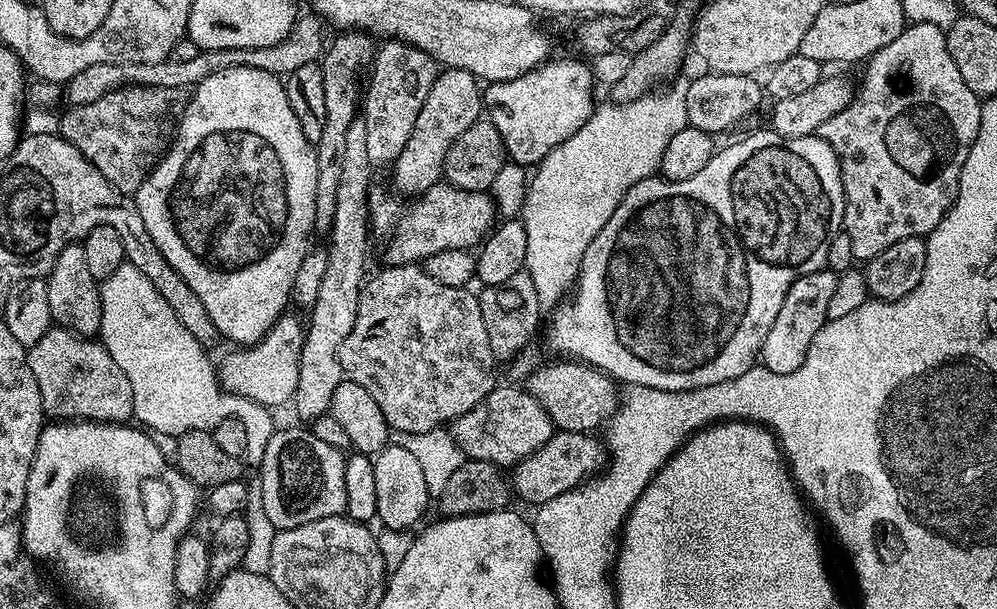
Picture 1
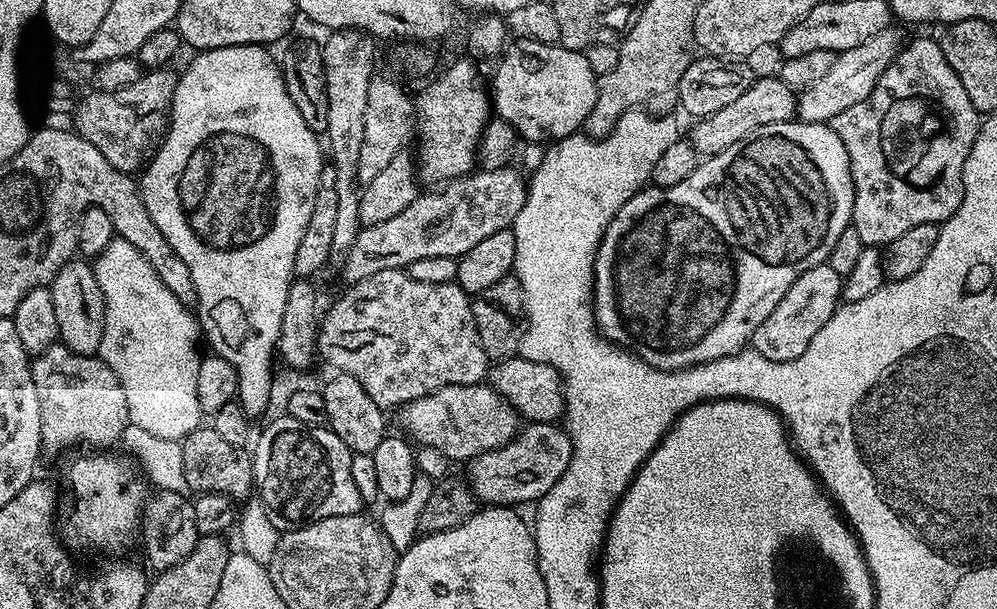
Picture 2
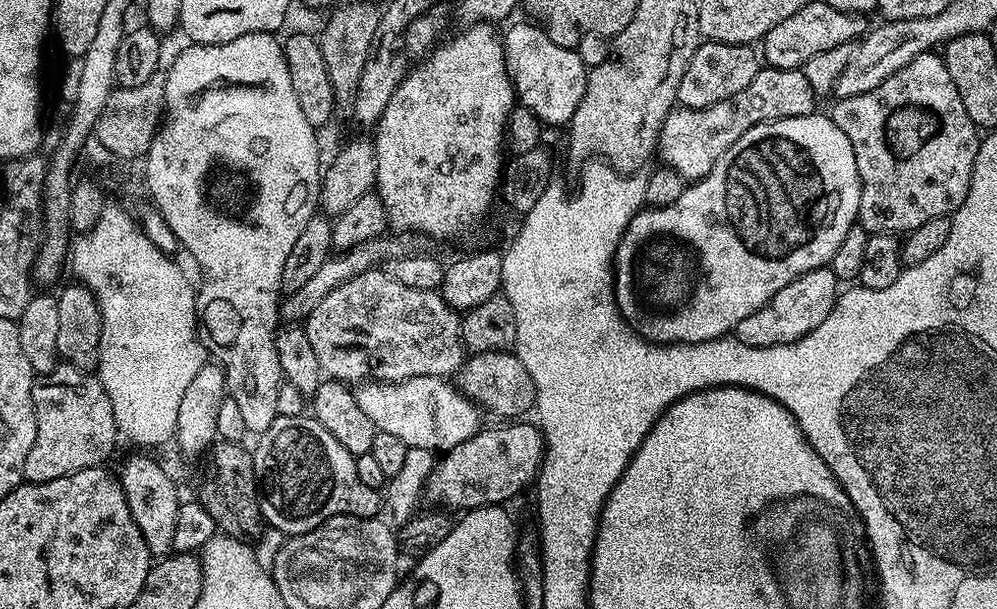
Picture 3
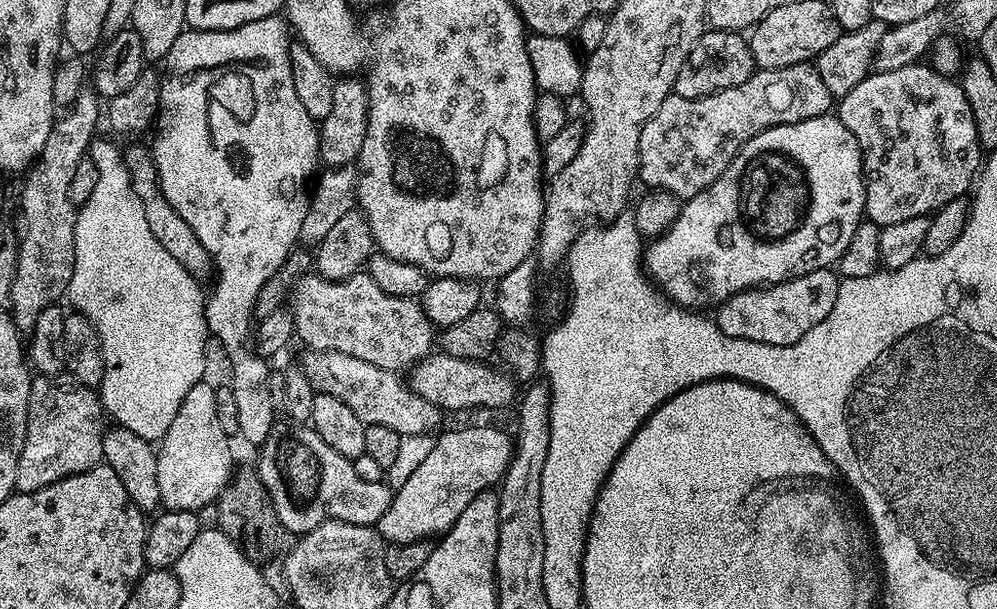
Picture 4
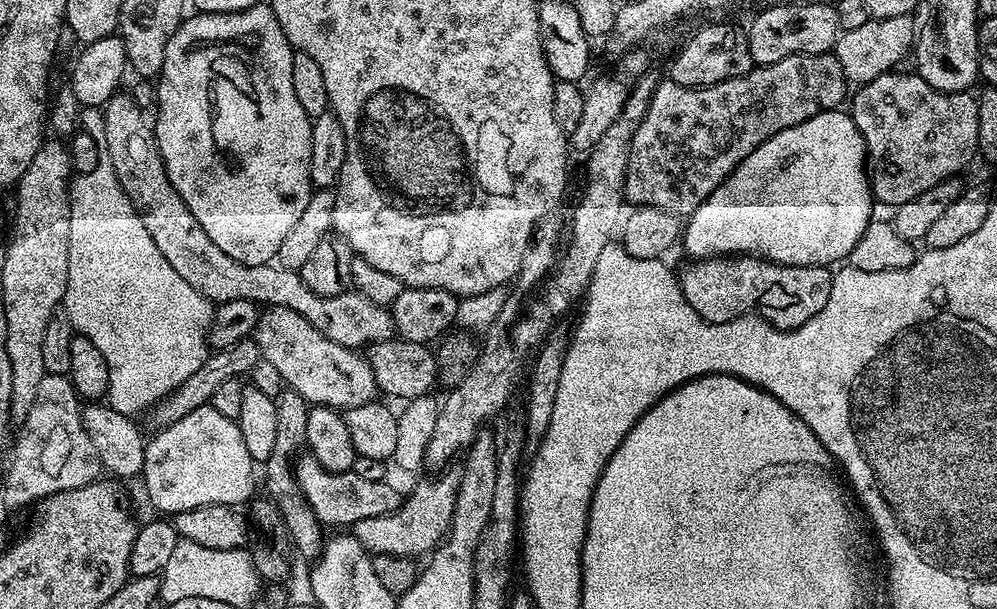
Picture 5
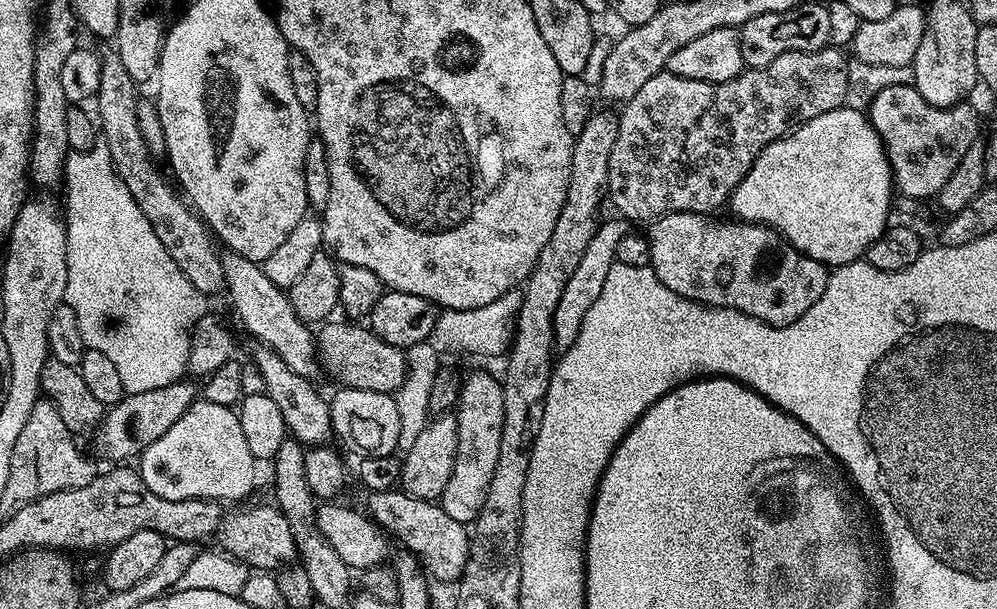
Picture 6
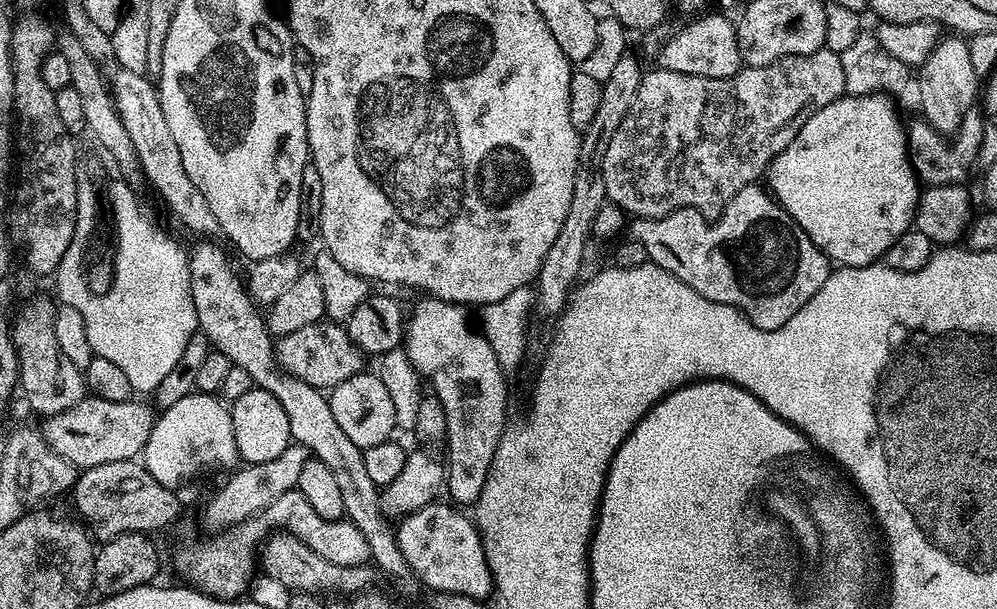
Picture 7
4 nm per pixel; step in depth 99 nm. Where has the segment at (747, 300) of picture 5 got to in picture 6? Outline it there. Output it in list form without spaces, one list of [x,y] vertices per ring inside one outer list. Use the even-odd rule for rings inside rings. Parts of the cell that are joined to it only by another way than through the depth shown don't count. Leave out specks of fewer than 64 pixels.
[[[667,212],[666,215],[661,216],[649,223],[646,229],[646,235],[648,238],[648,245],[650,246],[650,258],[652,259],[652,263],[650,265],[651,270],[654,275],[658,278],[658,282],[662,282],[662,286],[670,286],[670,290],[674,290],[674,294],[678,294],[682,298],[686,298],[687,300],[697,300],[700,304],[706,304],[709,308],[733,308],[734,310],[738,310],[742,314],[746,314],[747,316],[753,316],[755,320],[761,320],[764,324],[774,324],[774,325],[782,325],[782,324],[792,324],[796,321],[799,316],[802,314],[806,314],[806,310],[810,310],[810,306],[814,306],[814,302],[818,302],[818,298],[822,298],[822,290],[826,290],[826,282],[828,281],[829,269],[821,262],[820,260],[811,260],[810,257],[805,256],[804,253],[800,252],[795,248],[794,245],[789,244],[787,240],[784,239],[783,236],[780,235],[779,232],[774,228],[769,228],[767,224],[750,224],[747,222],[741,222],[735,218],[727,218],[728,220],[712,220],[716,218],[709,218],[704,214],[697,214],[695,212]]]

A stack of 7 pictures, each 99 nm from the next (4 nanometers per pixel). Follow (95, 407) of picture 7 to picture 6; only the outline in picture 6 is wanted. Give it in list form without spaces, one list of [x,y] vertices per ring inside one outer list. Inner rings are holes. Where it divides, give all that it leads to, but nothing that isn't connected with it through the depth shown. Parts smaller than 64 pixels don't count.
[[[188,378],[175,380],[170,386],[158,386],[158,390],[142,390],[142,394],[128,394],[119,404],[111,405],[105,411],[103,420],[100,421],[94,429],[94,437],[96,436],[96,452],[97,457],[105,456],[106,459],[112,460],[108,462],[128,462],[128,459],[139,457],[140,453],[145,452],[151,444],[158,442],[158,438],[162,438],[162,434],[166,434],[166,430],[170,430],[170,426],[174,426],[174,422],[178,422],[178,418],[182,418],[182,414],[186,414],[186,410],[198,399],[198,388],[192,385],[193,381]]]

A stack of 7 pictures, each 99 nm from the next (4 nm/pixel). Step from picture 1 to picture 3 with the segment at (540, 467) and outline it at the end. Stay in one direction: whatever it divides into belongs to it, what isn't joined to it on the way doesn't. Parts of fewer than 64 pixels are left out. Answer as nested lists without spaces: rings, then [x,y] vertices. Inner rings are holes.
[[[504,422],[500,424],[501,428],[481,427],[469,440],[443,453],[424,485],[424,496],[432,503],[429,505],[443,506],[448,510],[471,510],[491,504],[504,506],[509,503],[507,500],[514,499],[527,484],[529,487],[535,481],[544,460],[544,435],[535,423],[520,423],[524,422]]]

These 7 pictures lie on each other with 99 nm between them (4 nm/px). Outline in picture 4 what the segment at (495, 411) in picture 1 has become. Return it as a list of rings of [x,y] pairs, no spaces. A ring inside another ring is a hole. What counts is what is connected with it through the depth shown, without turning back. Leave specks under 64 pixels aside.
[[[311,350],[303,354],[302,367],[306,378],[310,378],[310,386],[322,394],[342,398],[342,402],[346,402],[366,426],[389,427],[400,437],[432,434],[441,427],[440,408],[420,397],[403,379],[400,381],[395,371],[362,362],[362,358],[350,358],[350,354]]]

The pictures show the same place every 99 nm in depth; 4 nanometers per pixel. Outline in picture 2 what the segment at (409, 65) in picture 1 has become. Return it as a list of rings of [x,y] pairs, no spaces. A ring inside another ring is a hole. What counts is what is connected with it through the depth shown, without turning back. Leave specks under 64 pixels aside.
[[[373,75],[370,94],[366,94],[366,131],[362,134],[362,150],[358,157],[357,181],[368,184],[390,162],[390,158],[405,151],[404,143],[414,128],[414,100],[396,80],[388,76]]]

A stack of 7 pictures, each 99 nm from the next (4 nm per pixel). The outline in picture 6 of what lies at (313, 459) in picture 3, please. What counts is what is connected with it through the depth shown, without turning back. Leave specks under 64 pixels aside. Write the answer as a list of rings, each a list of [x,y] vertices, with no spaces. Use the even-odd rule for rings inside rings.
[[[396,488],[373,492],[367,498],[367,515],[371,516],[389,537],[397,536],[404,543],[401,545],[420,561],[420,567],[433,581],[459,581],[468,557],[470,532],[465,524],[450,518],[450,514],[446,514],[446,510],[442,510],[439,503],[411,496]]]

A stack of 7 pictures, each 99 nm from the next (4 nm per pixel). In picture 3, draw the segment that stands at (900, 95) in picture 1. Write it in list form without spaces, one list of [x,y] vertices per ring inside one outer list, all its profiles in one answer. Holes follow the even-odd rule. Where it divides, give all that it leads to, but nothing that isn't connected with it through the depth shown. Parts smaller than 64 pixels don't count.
[[[935,51],[918,54],[918,58],[914,58],[906,66],[902,66],[902,76],[896,72],[896,78],[886,78],[874,90],[870,90],[866,94],[858,94],[854,98],[837,99],[835,103],[836,105],[830,109],[832,121],[839,126],[842,134],[846,134],[846,138],[850,138],[850,146],[854,146],[854,162],[858,162],[858,178],[860,179],[858,223],[867,232],[874,235],[907,234],[913,232],[918,226],[922,226],[922,222],[930,222],[930,218],[951,217],[956,208],[962,206],[962,202],[970,190],[974,158],[976,151],[980,148],[981,137],[978,135],[976,124],[970,122],[970,114],[966,114],[966,106],[962,106],[962,97],[958,94],[958,86],[954,86],[954,78],[950,78],[950,70],[946,70],[943,55],[937,54]]]

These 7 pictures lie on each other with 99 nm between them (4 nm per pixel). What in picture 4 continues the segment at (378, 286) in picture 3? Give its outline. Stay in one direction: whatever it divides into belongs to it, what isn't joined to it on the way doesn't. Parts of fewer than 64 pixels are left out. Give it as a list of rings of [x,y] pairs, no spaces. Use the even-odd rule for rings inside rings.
[[[364,270],[355,272],[345,280],[323,280],[315,274],[301,276],[290,288],[290,311],[296,323],[295,335],[305,344],[305,349],[350,354],[350,358],[362,358],[362,362],[389,370],[408,370],[420,360],[431,357],[438,340],[437,329],[415,299],[386,294],[386,290],[374,283],[374,278],[370,278]]]

